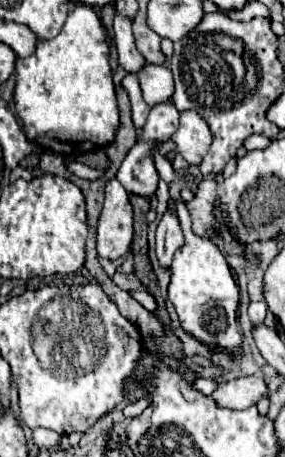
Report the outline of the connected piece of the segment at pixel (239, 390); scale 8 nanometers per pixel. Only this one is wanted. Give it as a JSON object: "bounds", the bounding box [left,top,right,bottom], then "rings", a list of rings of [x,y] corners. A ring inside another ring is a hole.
{"bounds":[213,377,267,409],"rings":[[[239,377],[217,387],[213,399],[223,407],[247,409],[249,405],[255,405],[263,395],[267,395],[267,385],[263,379]]]}

